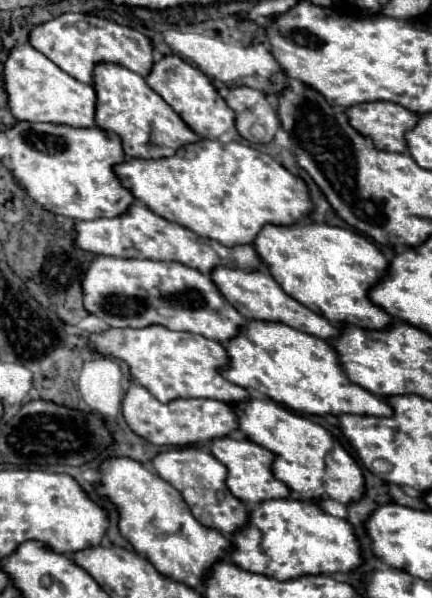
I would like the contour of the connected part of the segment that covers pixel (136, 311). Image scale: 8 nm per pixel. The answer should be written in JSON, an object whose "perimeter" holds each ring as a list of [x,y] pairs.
{"perimeter":[[[97,255],[81,279],[83,307],[109,327],[163,325],[227,343],[245,325],[245,317],[217,291],[209,275],[175,261],[121,259]]]}

